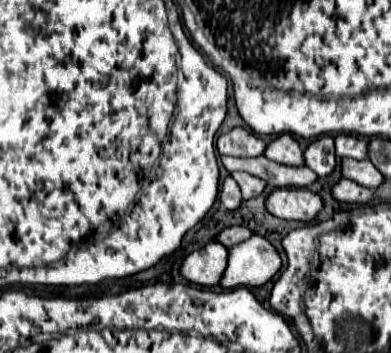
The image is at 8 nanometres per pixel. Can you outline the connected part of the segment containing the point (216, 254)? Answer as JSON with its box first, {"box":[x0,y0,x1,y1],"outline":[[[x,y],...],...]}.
{"box":[181,242,229,286],"outline":[[[209,242],[201,250],[191,252],[181,266],[181,274],[199,286],[217,286],[229,260],[229,248],[221,242]]]}

